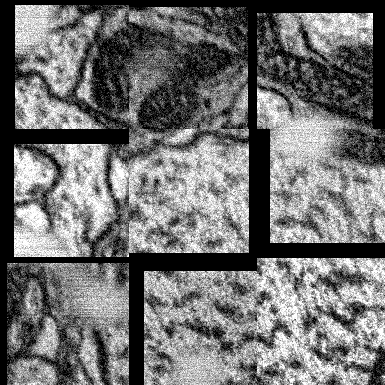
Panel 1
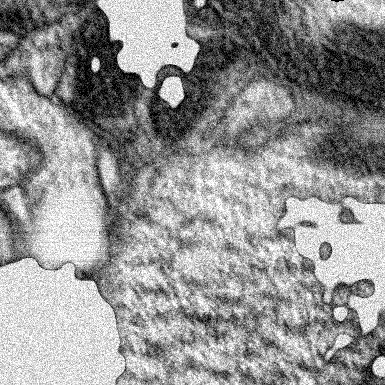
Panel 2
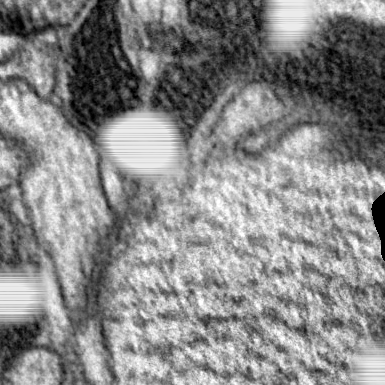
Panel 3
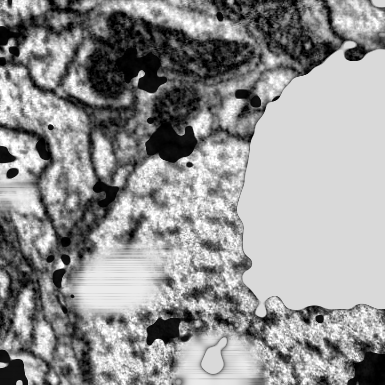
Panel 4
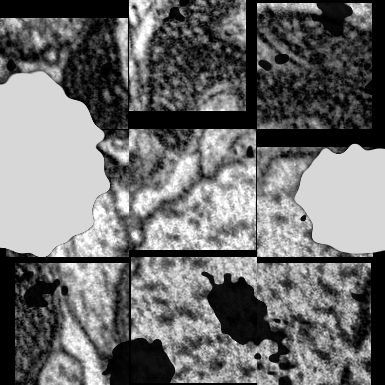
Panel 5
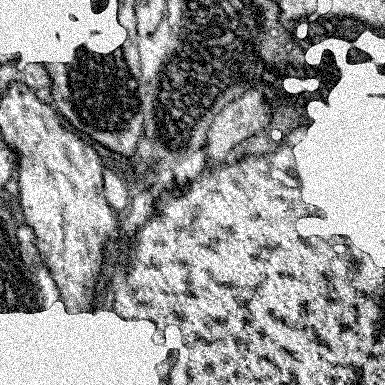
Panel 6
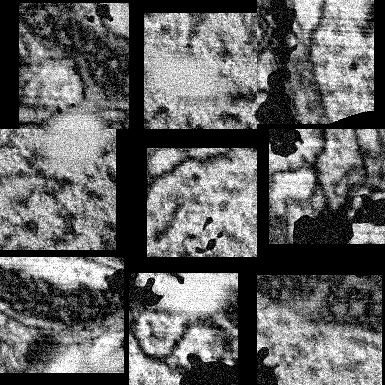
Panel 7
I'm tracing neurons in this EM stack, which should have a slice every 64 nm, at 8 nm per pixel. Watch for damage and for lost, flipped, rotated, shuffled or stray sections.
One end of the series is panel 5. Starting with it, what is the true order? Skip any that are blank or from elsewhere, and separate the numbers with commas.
5, 6, 3, 2, 1, 4, 7

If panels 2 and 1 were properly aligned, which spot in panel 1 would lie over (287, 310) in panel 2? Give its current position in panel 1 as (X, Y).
(287, 311)

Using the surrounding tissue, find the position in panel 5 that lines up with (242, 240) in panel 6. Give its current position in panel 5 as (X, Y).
(241, 232)

